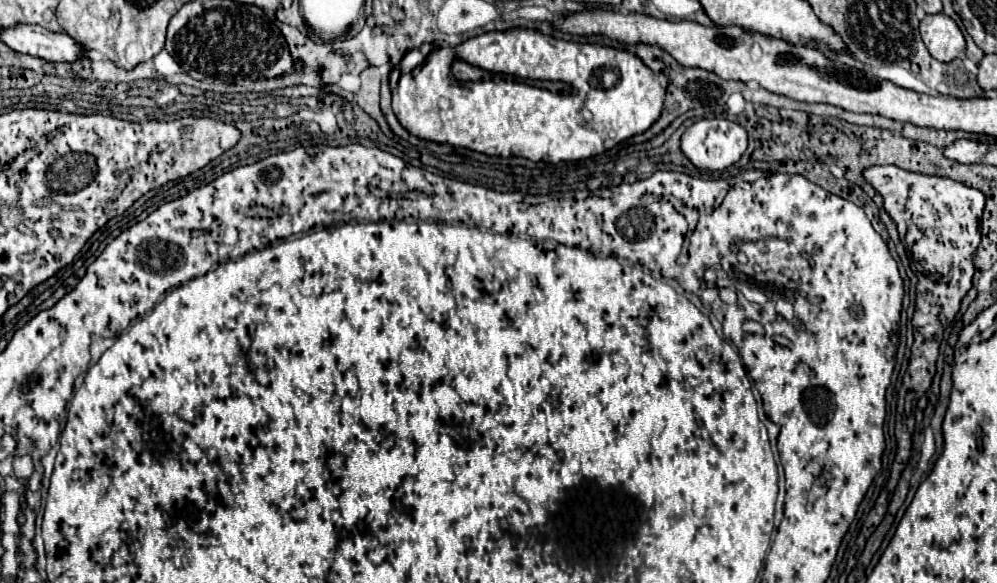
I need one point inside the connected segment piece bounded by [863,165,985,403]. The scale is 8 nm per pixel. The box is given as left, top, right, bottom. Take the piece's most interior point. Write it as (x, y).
(947, 213)

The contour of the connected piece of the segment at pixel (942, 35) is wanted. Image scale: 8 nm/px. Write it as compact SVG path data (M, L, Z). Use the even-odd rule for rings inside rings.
M925 15L921 21L921 39L937 61L953 61L965 51L965 37L959 25L943 15Z

